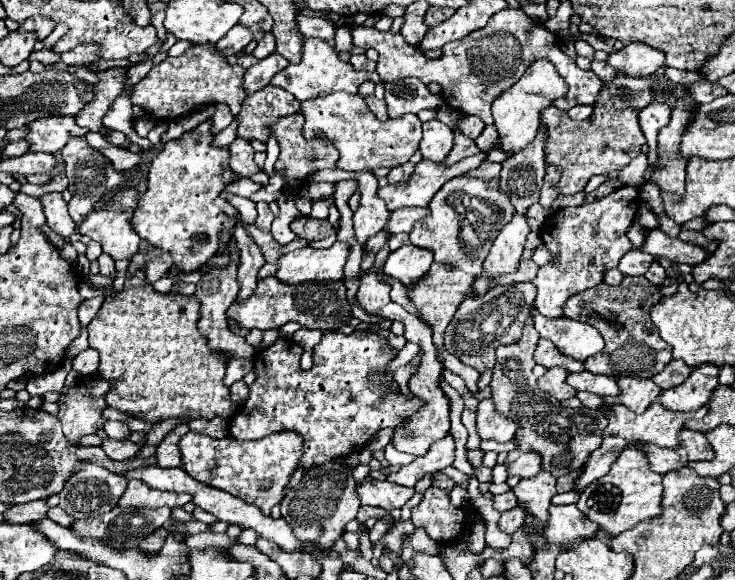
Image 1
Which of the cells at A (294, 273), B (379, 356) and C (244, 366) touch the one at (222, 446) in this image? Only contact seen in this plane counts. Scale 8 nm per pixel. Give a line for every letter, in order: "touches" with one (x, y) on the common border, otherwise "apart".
A: apart
B: touches (273, 433)
C: apart

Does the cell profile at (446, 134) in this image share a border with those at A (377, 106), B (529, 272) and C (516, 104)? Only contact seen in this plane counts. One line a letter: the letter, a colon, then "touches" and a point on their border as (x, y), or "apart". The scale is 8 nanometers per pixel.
A: apart
B: apart
C: apart

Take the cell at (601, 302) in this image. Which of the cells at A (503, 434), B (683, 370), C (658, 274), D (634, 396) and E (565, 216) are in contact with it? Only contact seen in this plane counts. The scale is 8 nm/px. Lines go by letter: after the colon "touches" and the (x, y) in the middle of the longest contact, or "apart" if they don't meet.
A: apart
B: touches (662, 369)
C: touches (651, 282)
D: touches (634, 377)
E: touches (577, 293)

